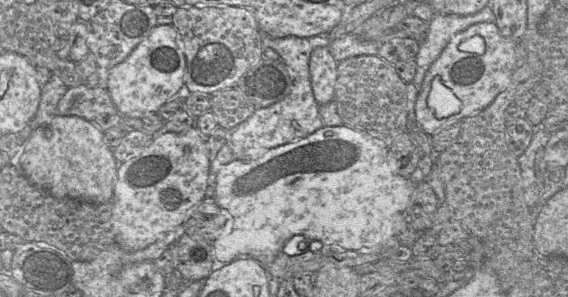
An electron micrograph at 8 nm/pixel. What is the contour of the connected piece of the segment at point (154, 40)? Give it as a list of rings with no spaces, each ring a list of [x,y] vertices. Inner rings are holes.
[[[156,25],[129,56],[107,71],[106,90],[122,116],[156,113],[184,85],[186,59],[175,27]]]

